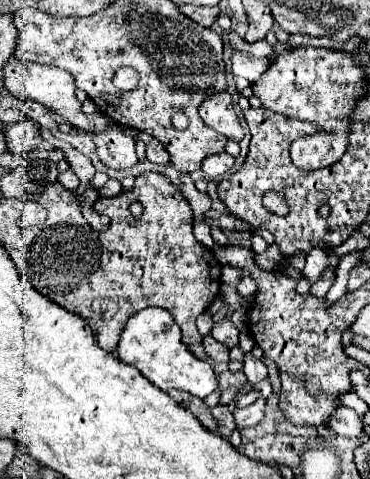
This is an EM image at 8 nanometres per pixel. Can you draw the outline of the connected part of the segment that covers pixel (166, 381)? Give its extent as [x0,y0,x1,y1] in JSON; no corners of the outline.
[117,307,217,397]

